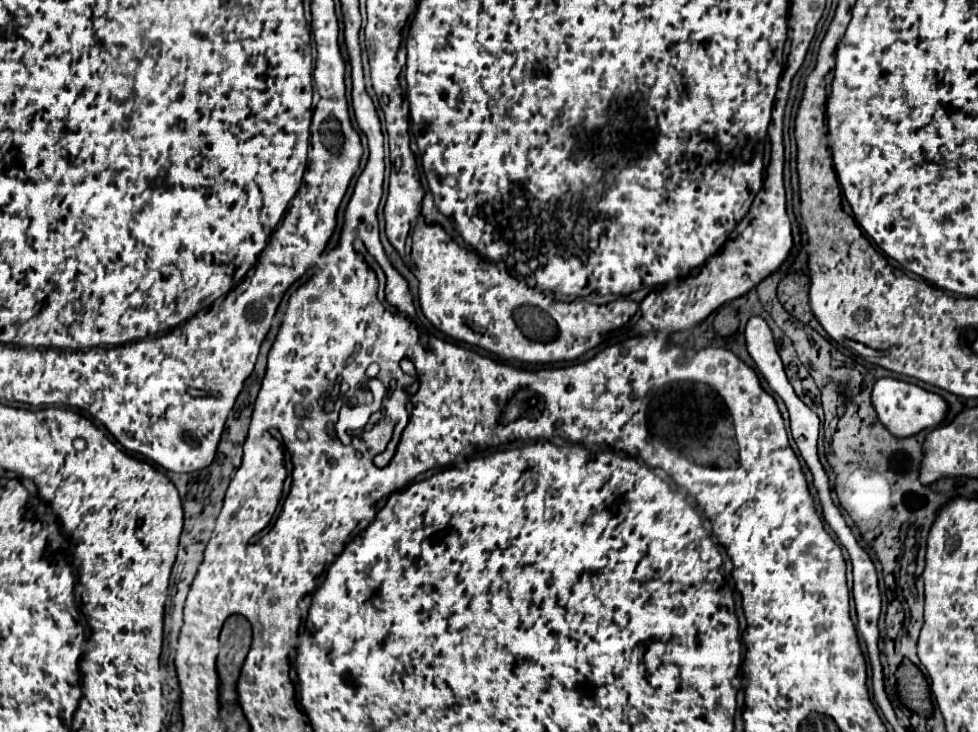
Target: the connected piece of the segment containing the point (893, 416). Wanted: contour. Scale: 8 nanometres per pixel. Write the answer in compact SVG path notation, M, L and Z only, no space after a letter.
M882 378L874 384L872 390L872 404L878 412L880 422L894 434L894 436L912 436L918 434L922 430L930 430L938 424L944 422L944 416L948 412L948 404L932 392L926 392L914 384L902 382L902 380L894 380L894 378Z

